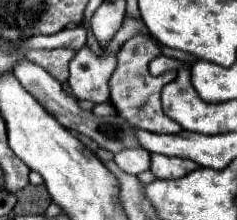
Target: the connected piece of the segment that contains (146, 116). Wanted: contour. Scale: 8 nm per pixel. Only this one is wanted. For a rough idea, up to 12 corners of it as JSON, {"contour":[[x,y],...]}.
{"contour":[[147,35],[117,53],[111,103],[133,127],[179,133],[161,109],[161,89],[177,77],[149,73],[161,49]]}

